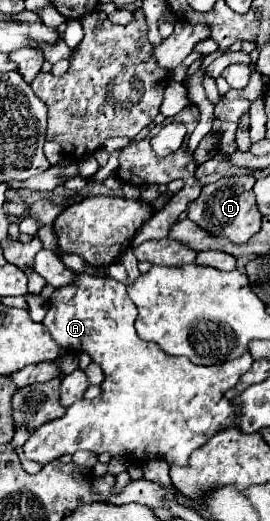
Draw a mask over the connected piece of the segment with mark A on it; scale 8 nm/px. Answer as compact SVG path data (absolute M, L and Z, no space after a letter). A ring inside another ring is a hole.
M105 267L97 269L99 275L79 273L73 285L61 287L53 293L49 301L49 311L43 319L43 325L49 329L53 339L65 351L87 351L95 363L101 365L105 373L103 393L93 401L77 401L73 403L61 419L53 419L37 429L27 443L23 445L27 459L47 465L49 461L59 459L65 453L75 453L79 449L93 453L111 453L113 457L129 457L129 459L157 459L163 457L167 463L185 465L189 461L191 451L205 445L217 431L225 427L237 427L237 413L229 399L223 397L223 391L231 389L237 378L245 374L252 366L254 359L249 352L242 356L225 361L213 367L193 365L185 357L173 357L159 349L157 343L145 343L139 339L133 323L137 317L137 309L133 301L127 297L125 285L111 279Z

